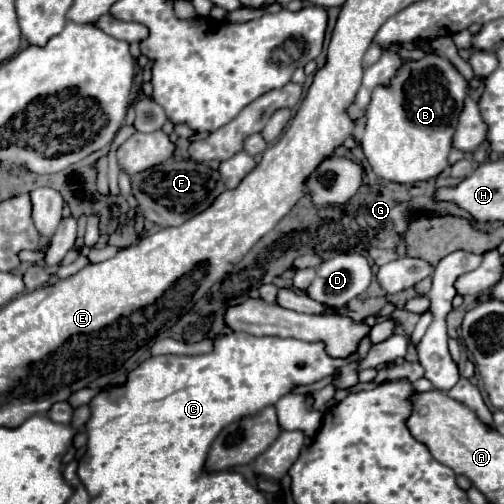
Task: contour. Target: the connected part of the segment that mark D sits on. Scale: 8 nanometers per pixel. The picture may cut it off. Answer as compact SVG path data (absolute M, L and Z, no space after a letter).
M338 254L322 262L308 290L296 290L328 308L340 308L366 292L372 280L370 264L362 254Z

